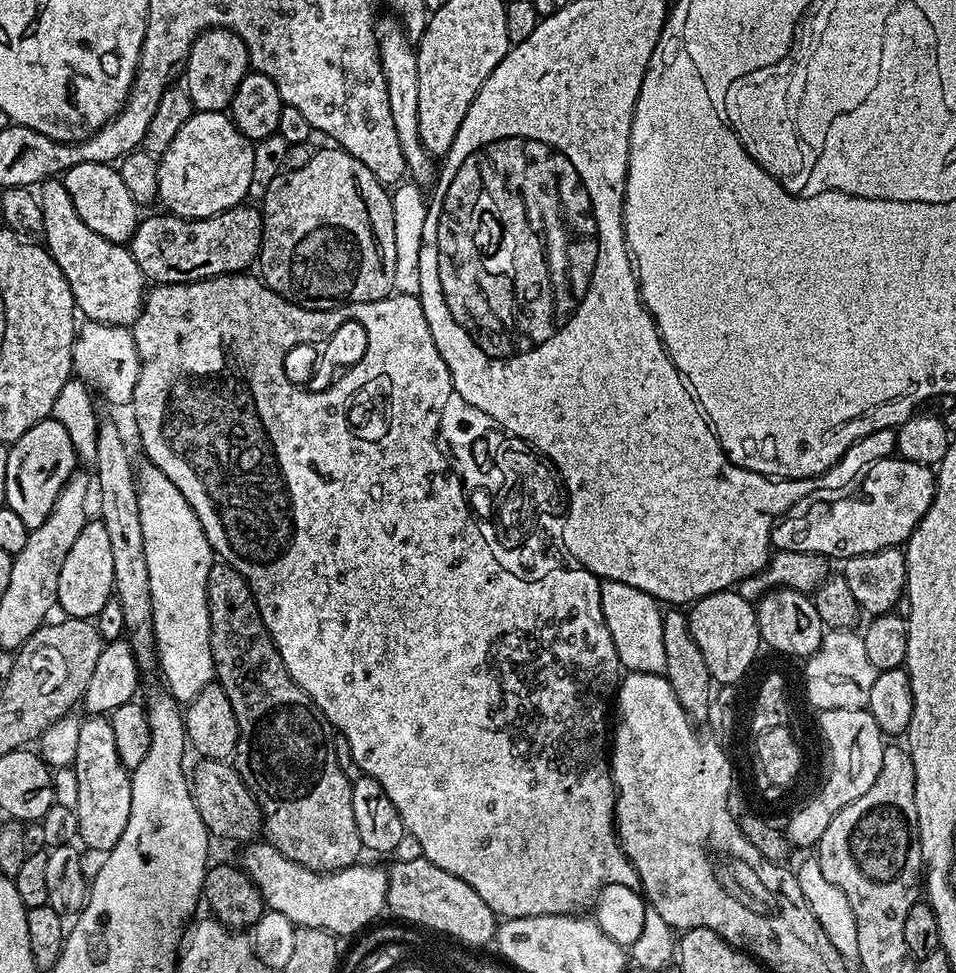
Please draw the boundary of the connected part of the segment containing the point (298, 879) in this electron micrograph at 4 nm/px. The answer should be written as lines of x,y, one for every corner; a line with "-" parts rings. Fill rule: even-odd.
252,842
245,848
248,849
244,852
242,867
254,886
258,886
267,910
284,914
296,928
317,928
343,938
354,932
363,933
369,925
381,919
380,911
385,911
388,874
383,867
357,862
342,870
315,872
292,862
273,844

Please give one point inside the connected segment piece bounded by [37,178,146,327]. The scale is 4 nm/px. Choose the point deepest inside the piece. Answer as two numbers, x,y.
106,283

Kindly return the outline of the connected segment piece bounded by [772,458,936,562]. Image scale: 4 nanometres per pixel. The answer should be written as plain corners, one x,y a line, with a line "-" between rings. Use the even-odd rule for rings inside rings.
881,458
870,465
863,476
864,485
860,488
860,496
853,500
836,500
832,505
820,504
810,509
797,522
793,532
788,518
773,523
773,549
816,552
822,557
843,562
858,554
874,554
883,548
894,548
907,542
918,522
922,522
926,510
930,510
930,502
934,502
935,471
929,465
918,462

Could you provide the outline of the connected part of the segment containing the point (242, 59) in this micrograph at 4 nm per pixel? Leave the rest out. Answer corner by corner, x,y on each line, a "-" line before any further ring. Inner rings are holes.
207,28
188,51
188,58
182,68
182,80
186,85
192,106
198,112
223,112
229,107
242,82
250,70
248,47
237,32
230,28

